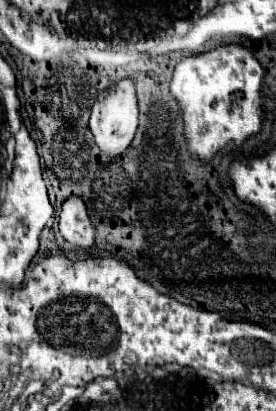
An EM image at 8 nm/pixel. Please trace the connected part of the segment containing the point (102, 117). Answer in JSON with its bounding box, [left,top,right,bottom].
[90,79,138,159]

